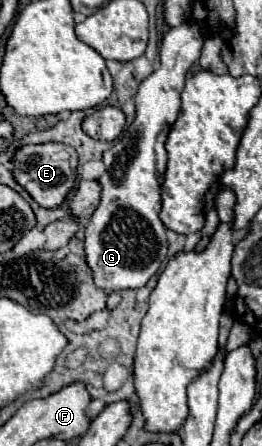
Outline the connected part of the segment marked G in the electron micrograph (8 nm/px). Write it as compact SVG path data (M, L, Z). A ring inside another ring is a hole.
M183 22L165 34L159 50L161 68L141 82L135 96L137 116L133 124L115 146L103 154L107 166L105 174L99 178L103 194L101 204L85 228L85 254L95 284L107 292L143 288L167 258L167 234L159 218L161 184L167 168L165 142L179 116L185 76L199 58L201 46L203 34L199 26L191 26L191 22Z

